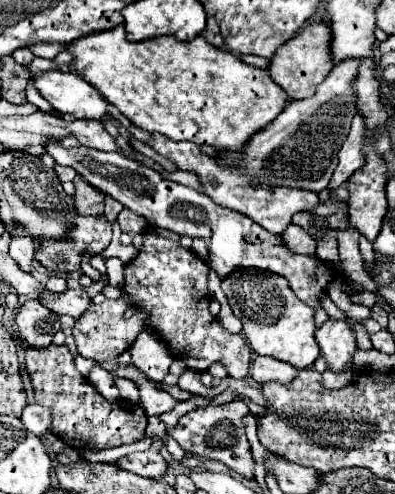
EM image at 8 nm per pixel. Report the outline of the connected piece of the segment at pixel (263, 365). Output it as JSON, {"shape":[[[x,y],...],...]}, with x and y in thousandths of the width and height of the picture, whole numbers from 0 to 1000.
{"shape":[[[643,723],[638,731],[638,767],[648,775],[678,775],[678,771],[704,771],[704,775],[729,775],[754,759],[754,747],[744,747],[729,735],[714,735],[694,723]]]}

